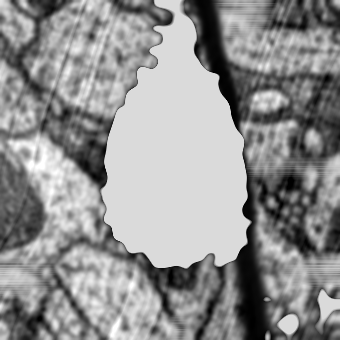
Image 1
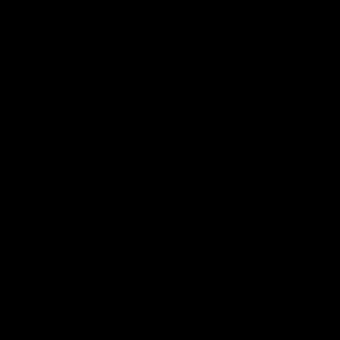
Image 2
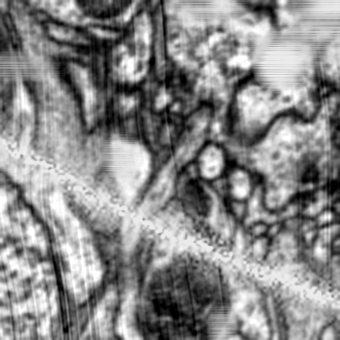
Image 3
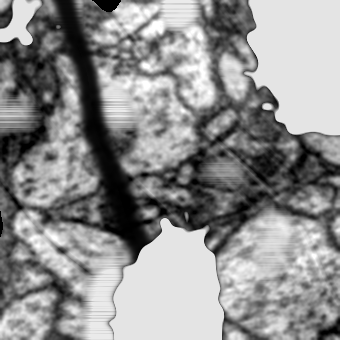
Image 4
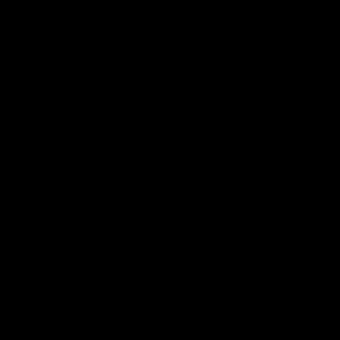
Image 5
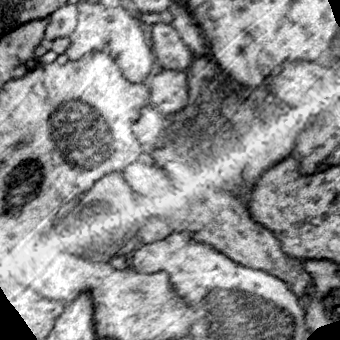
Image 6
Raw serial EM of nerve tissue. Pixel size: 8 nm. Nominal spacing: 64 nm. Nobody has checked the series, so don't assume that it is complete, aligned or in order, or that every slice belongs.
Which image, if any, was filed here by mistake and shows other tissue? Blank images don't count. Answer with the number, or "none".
3

